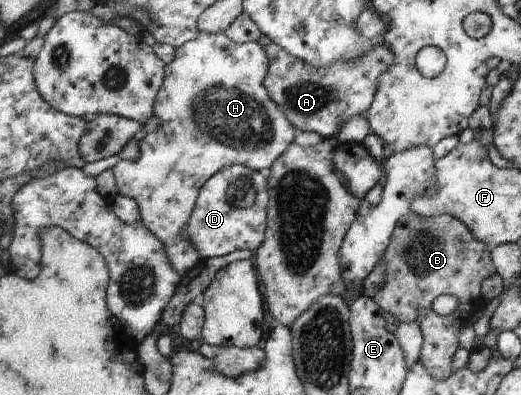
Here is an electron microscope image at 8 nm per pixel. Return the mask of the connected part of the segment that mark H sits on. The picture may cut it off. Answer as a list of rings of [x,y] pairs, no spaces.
[[[199,30],[198,38],[193,41],[185,42],[182,46],[175,48],[174,59],[170,63],[165,64],[164,80],[153,104],[153,116],[158,118],[158,128],[150,132],[150,134],[146,134],[144,139],[139,142],[140,150],[135,160],[119,160],[113,167],[118,195],[131,198],[138,204],[142,224],[162,242],[162,246],[164,246],[164,250],[166,250],[166,256],[168,256],[168,260],[170,260],[170,266],[174,268],[174,272],[180,277],[183,277],[186,272],[192,270],[201,259],[200,256],[198,256],[198,252],[194,250],[194,246],[188,242],[188,238],[184,238],[184,230],[186,230],[188,221],[196,206],[196,199],[198,198],[200,188],[204,186],[204,182],[206,182],[208,178],[212,178],[219,170],[232,164],[242,164],[255,171],[259,171],[263,168],[270,168],[274,162],[278,160],[278,156],[282,156],[282,154],[286,152],[286,148],[288,148],[292,142],[295,142],[299,136],[302,136],[304,142],[310,145],[321,138],[320,134],[316,134],[316,132],[304,132],[302,134],[298,128],[294,128],[294,126],[288,122],[288,118],[280,112],[280,108],[272,102],[272,98],[270,98],[268,92],[266,92],[264,79],[267,74],[268,57],[264,49],[257,42],[237,43],[236,41],[230,40],[223,32],[208,34],[207,32]]]

